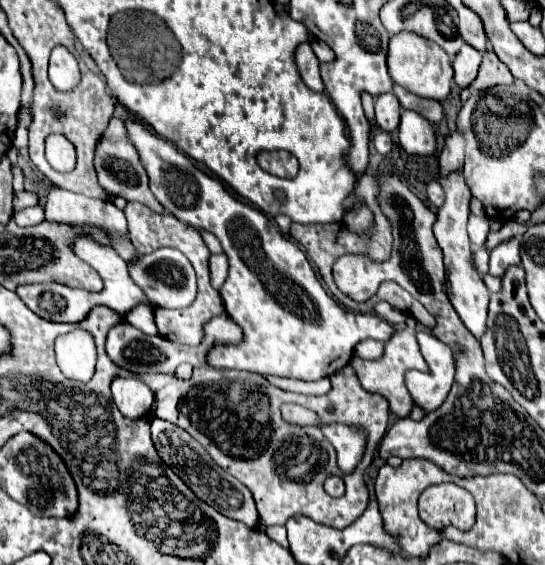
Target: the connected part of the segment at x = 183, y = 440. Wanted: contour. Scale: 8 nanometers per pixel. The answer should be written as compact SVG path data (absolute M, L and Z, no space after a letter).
M154 419L152 421L152 441L154 447L160 455L160 459L194 491L196 497L200 497L204 503L212 505L218 513L232 517L232 519L242 519L248 527L258 525L258 509L254 503L254 497L246 485L242 485L236 477L226 473L222 467L214 463L214 459L208 455L208 451L192 439L184 429L180 429L174 423L168 423L164 419Z

